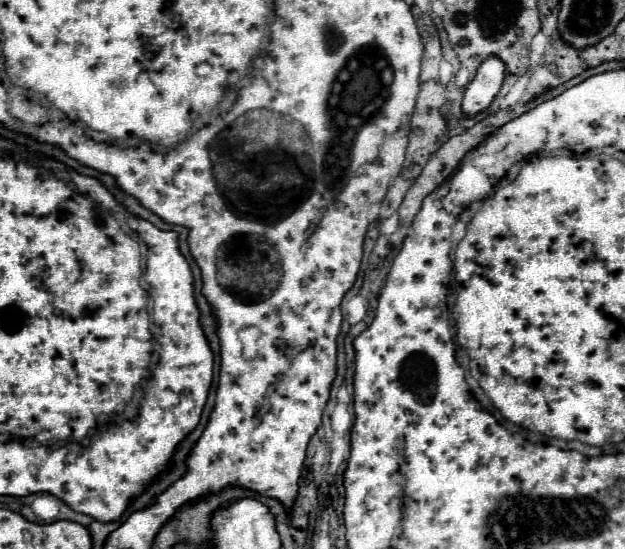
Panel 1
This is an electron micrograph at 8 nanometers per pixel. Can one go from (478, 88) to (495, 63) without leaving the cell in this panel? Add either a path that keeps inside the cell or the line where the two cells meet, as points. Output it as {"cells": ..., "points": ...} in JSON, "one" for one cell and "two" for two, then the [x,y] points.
{"cells":"one","points":[[491,76]]}

